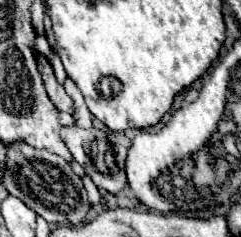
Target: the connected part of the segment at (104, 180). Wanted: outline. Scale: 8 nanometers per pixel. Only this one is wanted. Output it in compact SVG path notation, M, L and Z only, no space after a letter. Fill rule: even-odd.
M71 126L63 128L61 136L73 158L85 168L85 174L95 182L97 188L119 194L127 186L125 170L119 168L113 144L105 138L103 130L85 130L79 126Z

